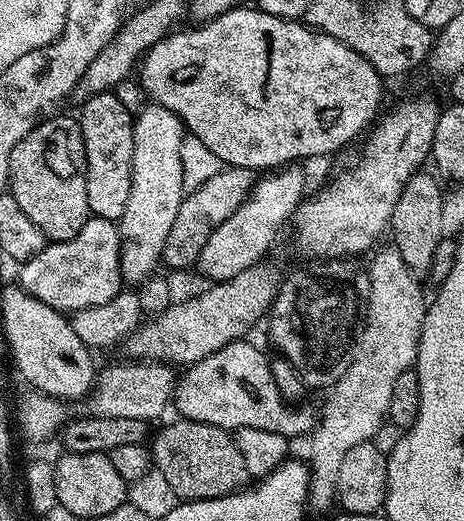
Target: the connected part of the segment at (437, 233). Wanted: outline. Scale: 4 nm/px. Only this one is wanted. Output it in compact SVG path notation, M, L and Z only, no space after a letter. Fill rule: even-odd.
M426 174L414 175L408 181L408 185L404 185L404 193L400 193L396 209L392 209L389 226L389 230L394 231L392 246L398 250L400 257L404 257L404 265L408 265L408 269L415 273L429 272L436 245L440 245L444 237L442 218L446 215L446 203L442 200L443 184L433 174Z

